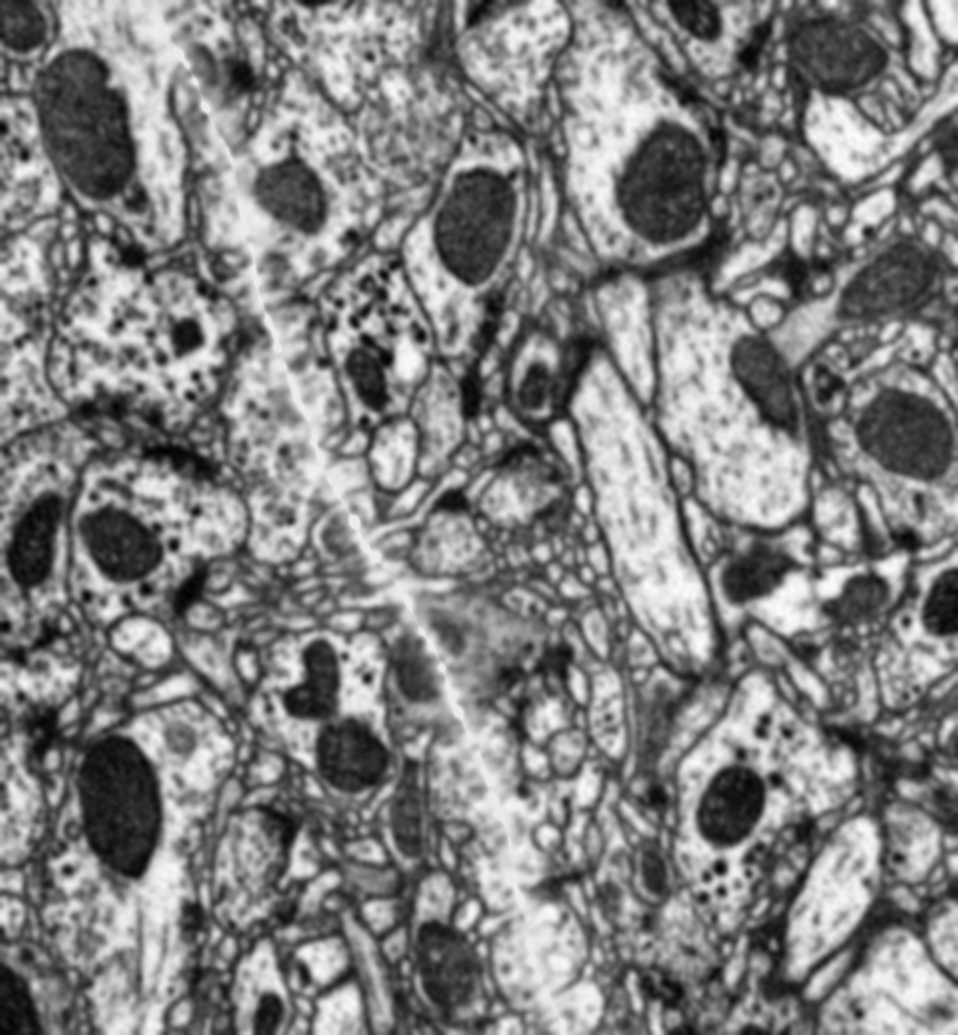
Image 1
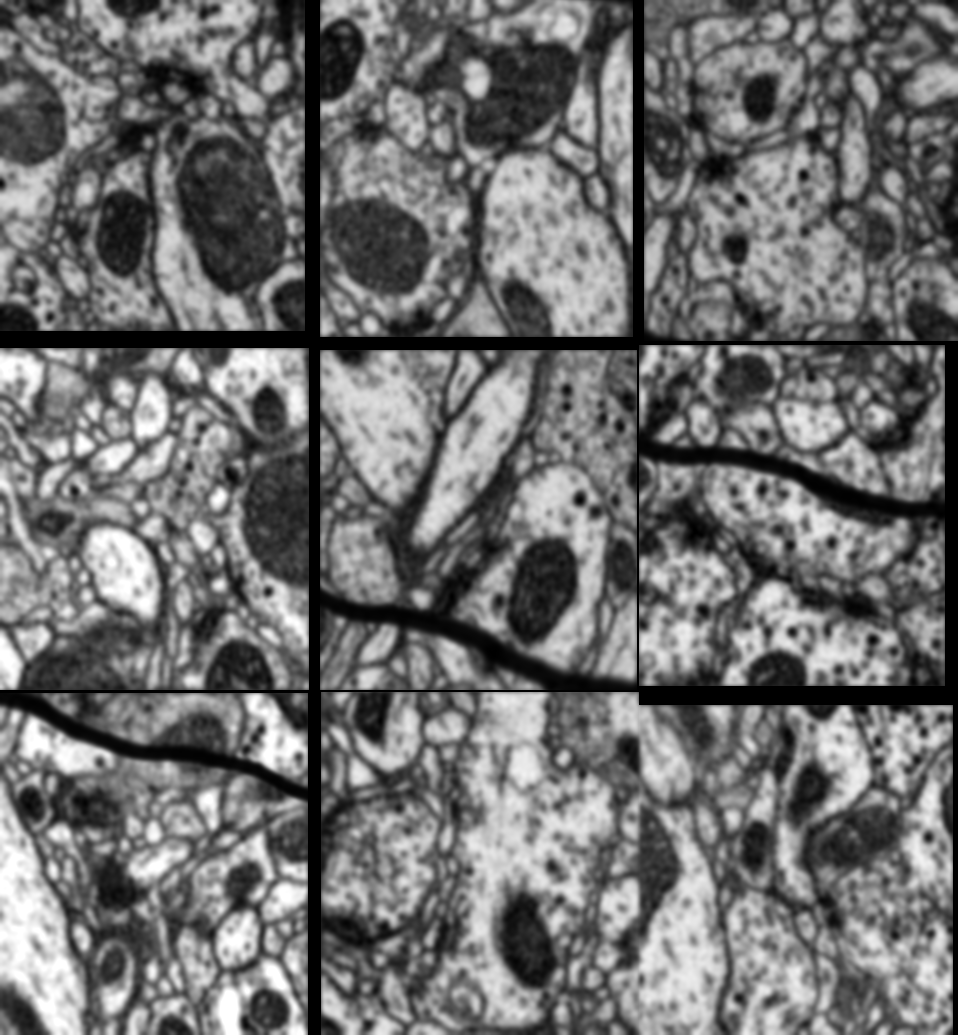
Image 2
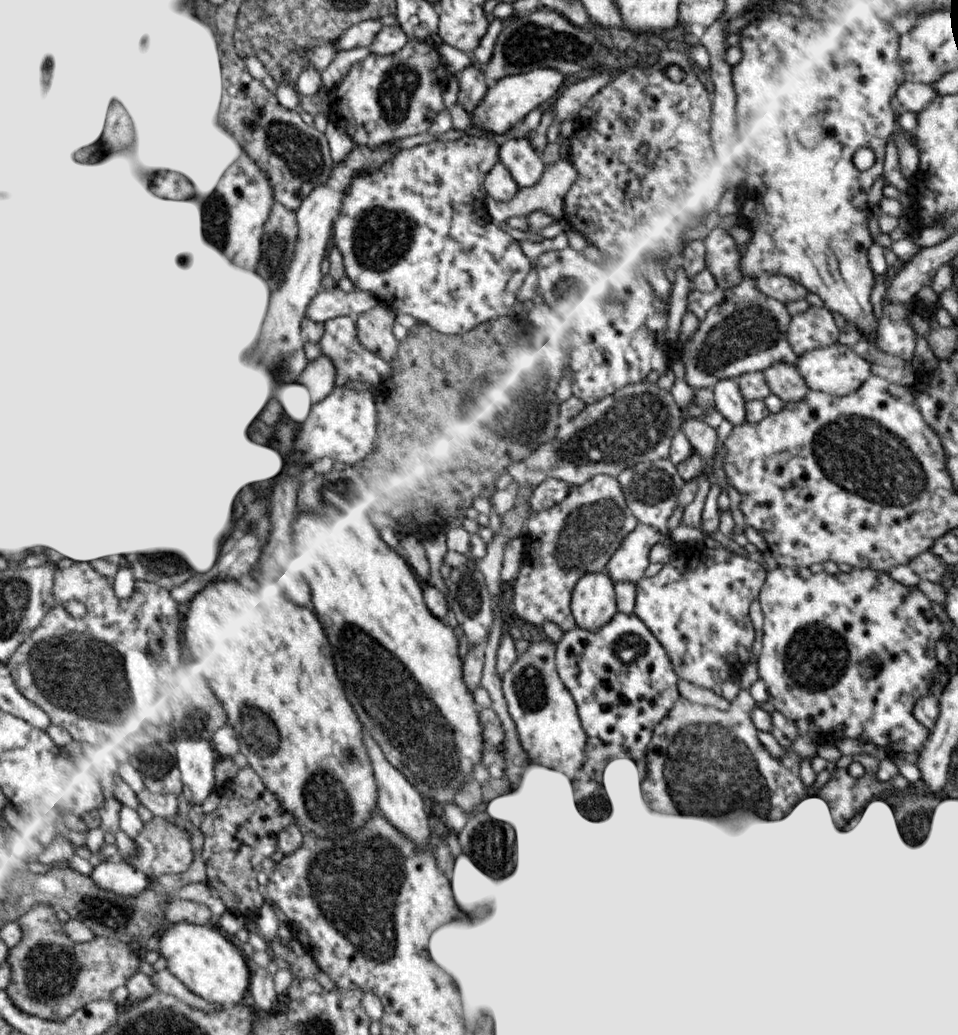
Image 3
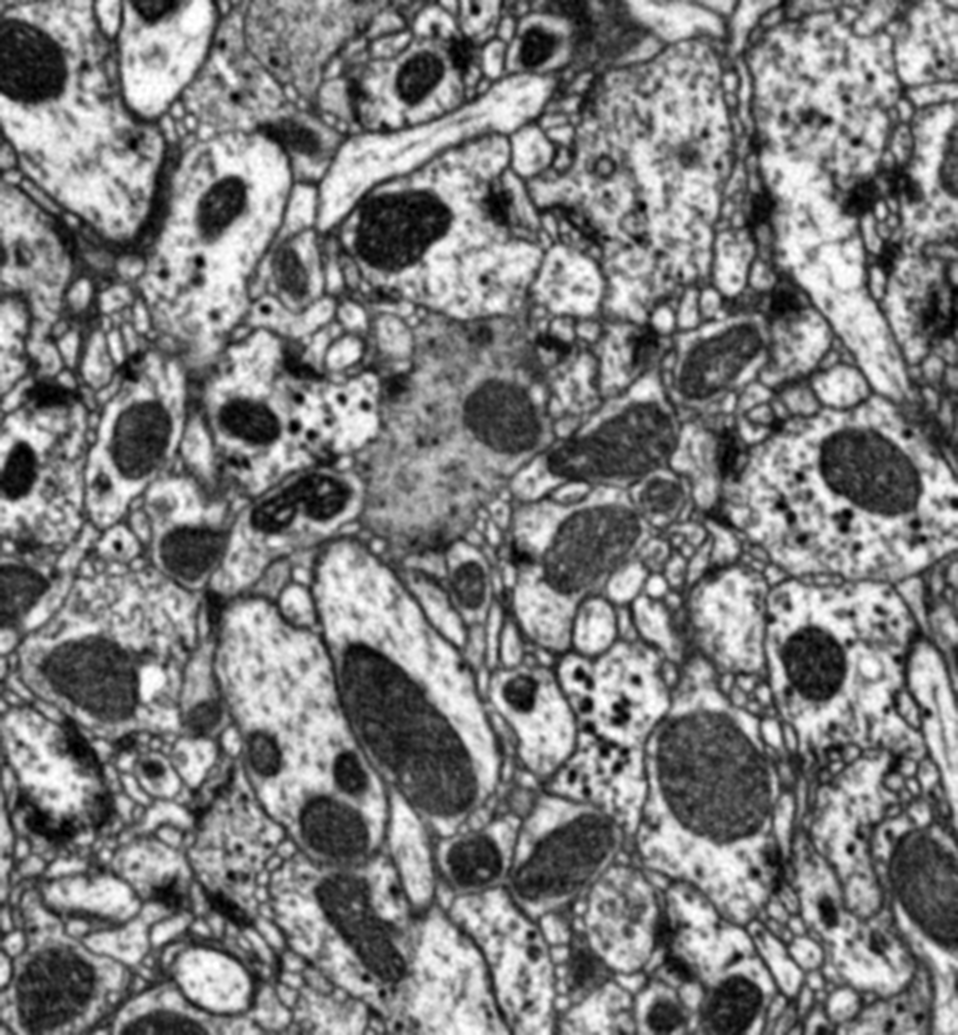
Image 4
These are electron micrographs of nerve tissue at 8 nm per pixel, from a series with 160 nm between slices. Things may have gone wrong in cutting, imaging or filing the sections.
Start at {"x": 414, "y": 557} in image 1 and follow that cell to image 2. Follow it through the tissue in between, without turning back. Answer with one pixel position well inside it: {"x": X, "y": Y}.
{"x": 180, "y": 821}

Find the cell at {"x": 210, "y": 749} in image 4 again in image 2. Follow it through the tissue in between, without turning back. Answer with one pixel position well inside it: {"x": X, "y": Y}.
{"x": 152, "y": 414}

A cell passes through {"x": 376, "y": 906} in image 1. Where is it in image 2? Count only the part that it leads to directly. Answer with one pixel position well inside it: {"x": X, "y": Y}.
{"x": 919, "y": 126}

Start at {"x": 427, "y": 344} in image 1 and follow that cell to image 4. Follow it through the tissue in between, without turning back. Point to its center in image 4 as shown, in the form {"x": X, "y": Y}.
{"x": 619, "y": 699}

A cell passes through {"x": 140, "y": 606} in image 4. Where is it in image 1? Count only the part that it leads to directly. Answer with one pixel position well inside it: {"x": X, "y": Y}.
{"x": 897, "y": 432}

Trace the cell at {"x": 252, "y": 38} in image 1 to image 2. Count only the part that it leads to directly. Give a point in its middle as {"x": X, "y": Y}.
{"x": 78, "y": 282}

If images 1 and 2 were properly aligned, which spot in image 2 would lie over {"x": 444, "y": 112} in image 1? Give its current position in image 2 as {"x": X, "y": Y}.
{"x": 832, "y": 922}

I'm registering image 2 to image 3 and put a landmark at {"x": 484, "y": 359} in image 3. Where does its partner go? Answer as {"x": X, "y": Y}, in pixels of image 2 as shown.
{"x": 172, "y": 721}

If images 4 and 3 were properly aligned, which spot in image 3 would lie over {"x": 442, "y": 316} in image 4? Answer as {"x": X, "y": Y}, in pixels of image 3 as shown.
{"x": 435, "y": 323}

